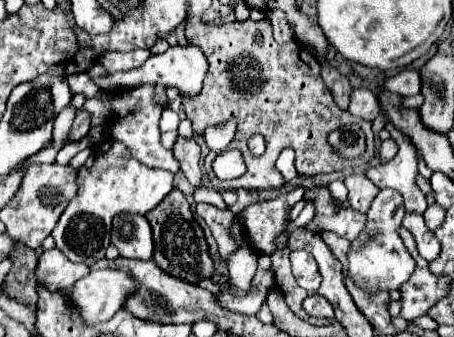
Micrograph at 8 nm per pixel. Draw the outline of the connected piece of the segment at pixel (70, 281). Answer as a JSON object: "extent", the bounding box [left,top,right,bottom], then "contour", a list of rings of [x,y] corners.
{"extent":[37,249,89,291],"contour":[[[59,249],[45,251],[37,261],[37,281],[47,287],[47,291],[67,291],[75,285],[77,279],[89,273],[87,265],[73,263]]]}

